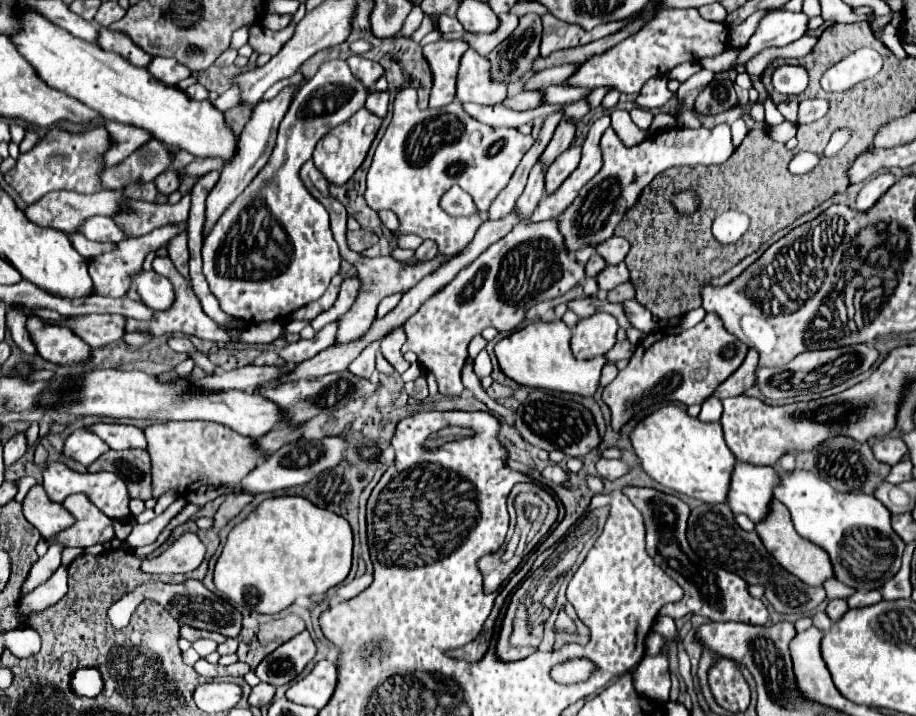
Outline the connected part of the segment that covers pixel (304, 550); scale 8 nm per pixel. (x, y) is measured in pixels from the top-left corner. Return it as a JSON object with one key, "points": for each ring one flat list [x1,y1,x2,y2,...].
{"points":[[303,496,269,498,231,530,215,566,215,584,229,600,251,612,277,614,299,596,319,596,341,584,351,570,351,552,353,532,343,516,317,508]]}

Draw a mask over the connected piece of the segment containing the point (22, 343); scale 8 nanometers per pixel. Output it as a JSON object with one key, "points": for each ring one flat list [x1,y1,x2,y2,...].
{"points":[[9,308,7,310,7,326,11,328,13,340,19,344,19,348,23,352,37,354,35,348,33,348,33,342,27,336,27,330,25,330,25,312,21,308]]}

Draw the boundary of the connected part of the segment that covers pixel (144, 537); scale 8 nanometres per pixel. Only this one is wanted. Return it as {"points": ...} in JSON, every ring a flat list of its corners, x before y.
{"points":[[179,496,161,516,157,516,155,520,147,522,147,524,135,524,133,526,133,532,129,534,129,538,125,540,131,548,137,548,137,546,147,546,147,544,153,544,157,540,157,536,163,532,163,528,187,506,187,500,185,496]]}

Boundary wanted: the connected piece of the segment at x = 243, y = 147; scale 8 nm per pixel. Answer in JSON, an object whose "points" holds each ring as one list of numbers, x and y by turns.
{"points":[[289,88,285,92,281,92,281,96,275,96,273,100,261,102,253,108,253,114,249,118,249,122,245,124,243,132,237,138,237,150,235,156,229,160,229,164,225,164,225,168,221,170,221,180,217,182,217,186,213,188,213,192,209,194,207,200,207,222,205,222,205,232,209,230,209,226,213,226,217,222,217,216,221,216,221,210,225,210,247,186,249,182,259,174,259,170,267,164,273,148,275,148,275,136,277,136,277,128,279,122,283,120,291,98,293,98,295,88]]}

